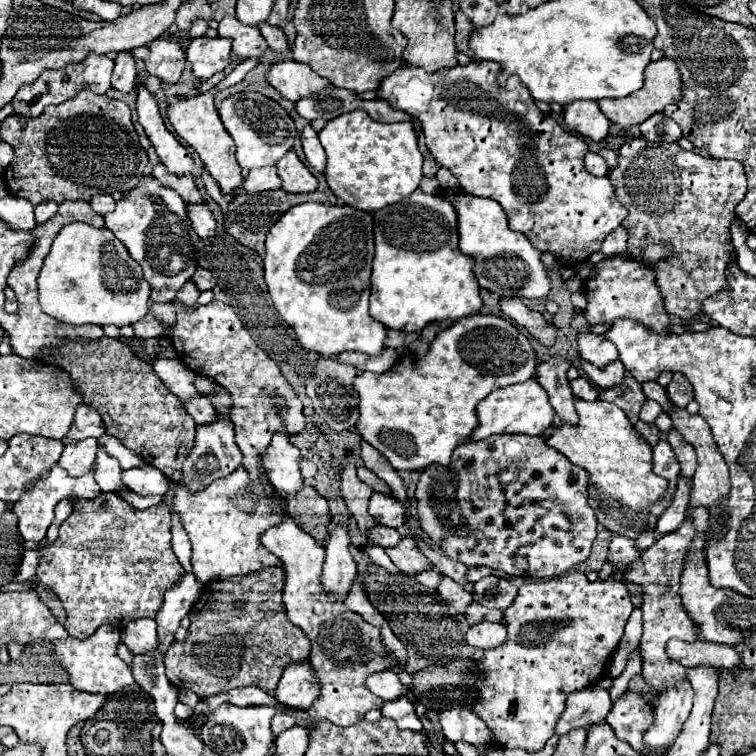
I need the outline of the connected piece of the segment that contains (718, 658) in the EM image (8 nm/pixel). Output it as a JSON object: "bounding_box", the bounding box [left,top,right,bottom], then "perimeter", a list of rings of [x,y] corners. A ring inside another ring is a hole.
{"bounding_box":[667,638,741,668],"perimeter":[[[671,638],[667,642],[667,654],[683,664],[685,668],[695,666],[713,666],[713,668],[739,668],[741,656],[733,646],[727,644],[715,644],[715,642],[683,642],[677,638]]]}

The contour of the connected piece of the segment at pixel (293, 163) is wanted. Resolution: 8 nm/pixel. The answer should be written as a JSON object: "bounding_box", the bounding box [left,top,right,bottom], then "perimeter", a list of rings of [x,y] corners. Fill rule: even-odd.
{"bounding_box":[277,150,317,192],"perimeter":[[[291,150],[277,162],[277,174],[283,180],[285,192],[315,192],[317,178],[305,168],[305,164]]]}

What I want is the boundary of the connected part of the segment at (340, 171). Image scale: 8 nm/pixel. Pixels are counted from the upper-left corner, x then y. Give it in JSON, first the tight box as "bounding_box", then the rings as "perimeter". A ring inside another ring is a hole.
{"bounding_box":[319,110,423,212],"perimeter":[[[355,110],[329,120],[319,132],[319,140],[327,154],[327,184],[339,200],[353,208],[375,212],[411,196],[419,188],[423,178],[423,156],[417,148],[417,136],[411,122],[381,124],[365,110]]]}

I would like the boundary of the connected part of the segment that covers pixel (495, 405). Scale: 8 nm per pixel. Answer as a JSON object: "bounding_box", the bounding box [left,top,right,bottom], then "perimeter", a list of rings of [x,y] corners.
{"bounding_box":[471,378,555,440],"perimeter":[[[531,378],[523,384],[499,388],[477,404],[479,426],[471,434],[471,440],[483,440],[483,438],[489,438],[493,434],[537,436],[537,434],[543,434],[553,424],[553,416],[555,416],[555,412],[547,400],[547,392],[543,390],[543,386],[535,378]]]}

